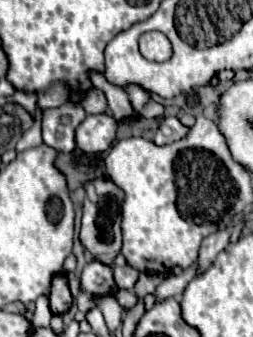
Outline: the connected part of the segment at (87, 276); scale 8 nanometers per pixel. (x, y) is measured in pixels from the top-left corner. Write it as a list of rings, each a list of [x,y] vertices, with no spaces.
[[[90,261],[84,271],[82,271],[82,285],[86,291],[90,291],[96,297],[106,297],[110,293],[114,293],[118,287],[114,285],[112,279],[112,269],[98,263],[98,261]]]

